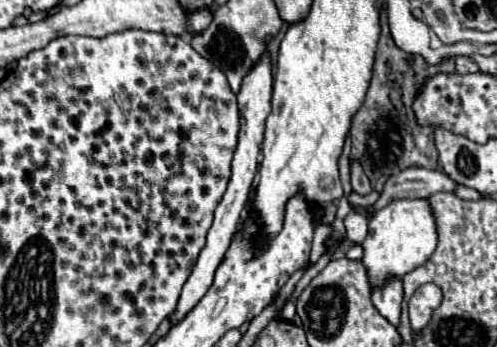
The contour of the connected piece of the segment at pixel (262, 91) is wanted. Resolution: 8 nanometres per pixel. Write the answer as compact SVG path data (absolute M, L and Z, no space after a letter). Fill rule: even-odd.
M264 52L254 66L250 68L250 72L244 76L240 92L238 92L238 110L240 110L240 136L238 136L238 146L234 152L234 160L232 160L232 176L228 182L228 190L222 196L216 212L214 212L214 222L208 230L208 240L206 246L190 274L190 278L186 280L184 288L182 288L182 296L178 300L178 308L176 312L170 316L172 324L176 324L178 320L182 320L196 304L198 300L208 292L208 288L212 286L212 278L214 272L218 268L218 264L222 262L236 230L242 218L242 212L246 208L246 202L250 200L250 190L254 188L254 176L258 172L258 160L260 160L260 144L264 140L264 122L270 114L270 98L272 98L272 58L268 52Z

